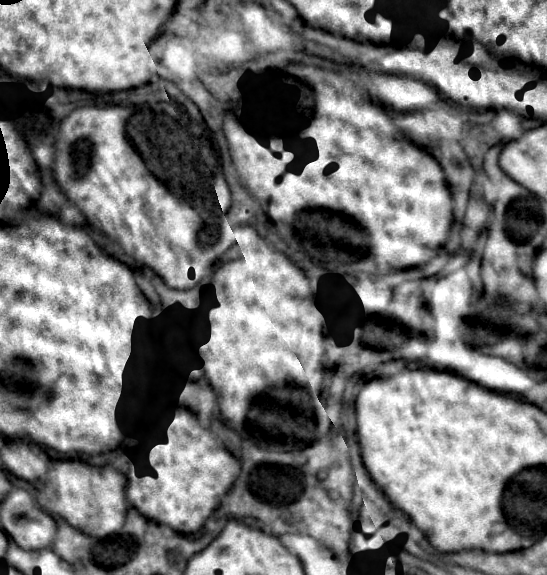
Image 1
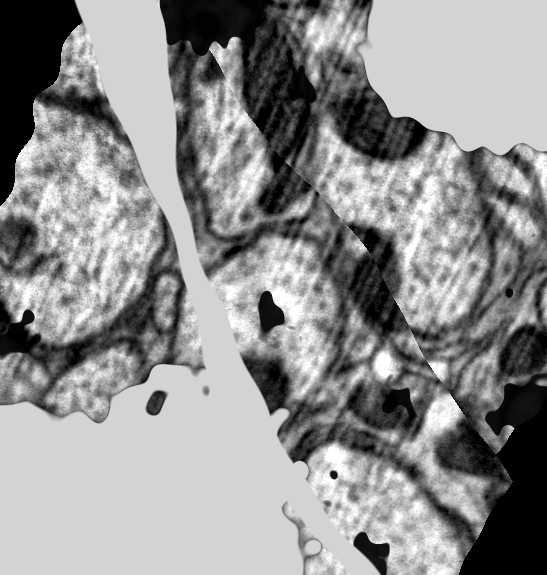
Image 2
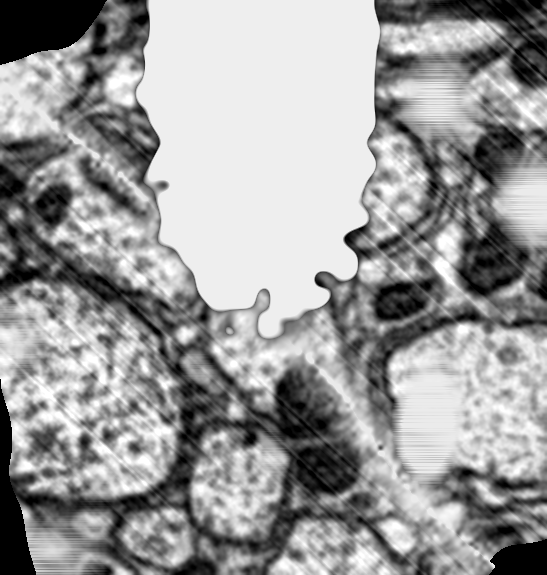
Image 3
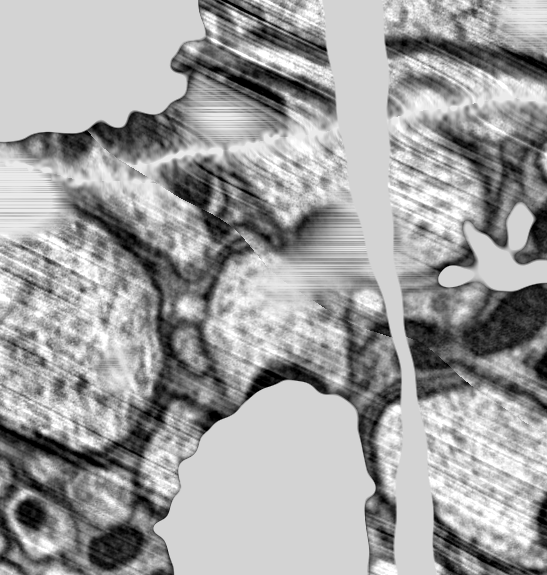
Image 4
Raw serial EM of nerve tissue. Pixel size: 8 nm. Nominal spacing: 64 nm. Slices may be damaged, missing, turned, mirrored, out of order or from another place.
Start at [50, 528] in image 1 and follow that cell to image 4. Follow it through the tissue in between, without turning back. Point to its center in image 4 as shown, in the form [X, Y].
[45, 530]

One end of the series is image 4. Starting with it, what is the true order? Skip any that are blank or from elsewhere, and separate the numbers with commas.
4, 3, 2, 1

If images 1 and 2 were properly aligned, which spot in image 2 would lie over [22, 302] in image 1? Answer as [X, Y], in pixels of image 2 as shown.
[51, 176]

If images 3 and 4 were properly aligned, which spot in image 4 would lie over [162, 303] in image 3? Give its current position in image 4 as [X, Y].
[174, 271]

